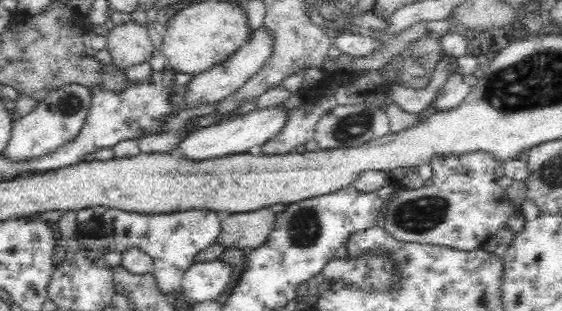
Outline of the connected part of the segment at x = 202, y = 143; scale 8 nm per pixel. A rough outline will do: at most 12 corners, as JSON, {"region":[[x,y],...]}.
{"region":[[281,108],[199,127],[171,154],[193,162],[248,153],[285,125]]}

